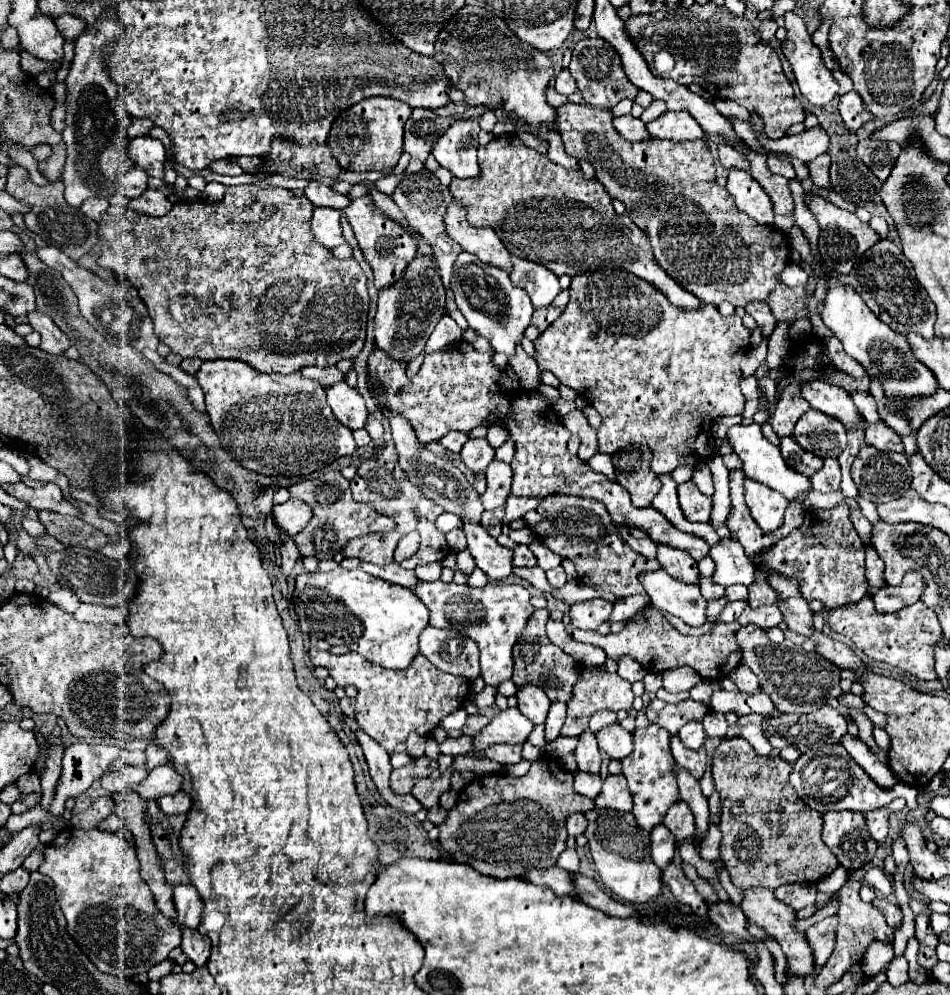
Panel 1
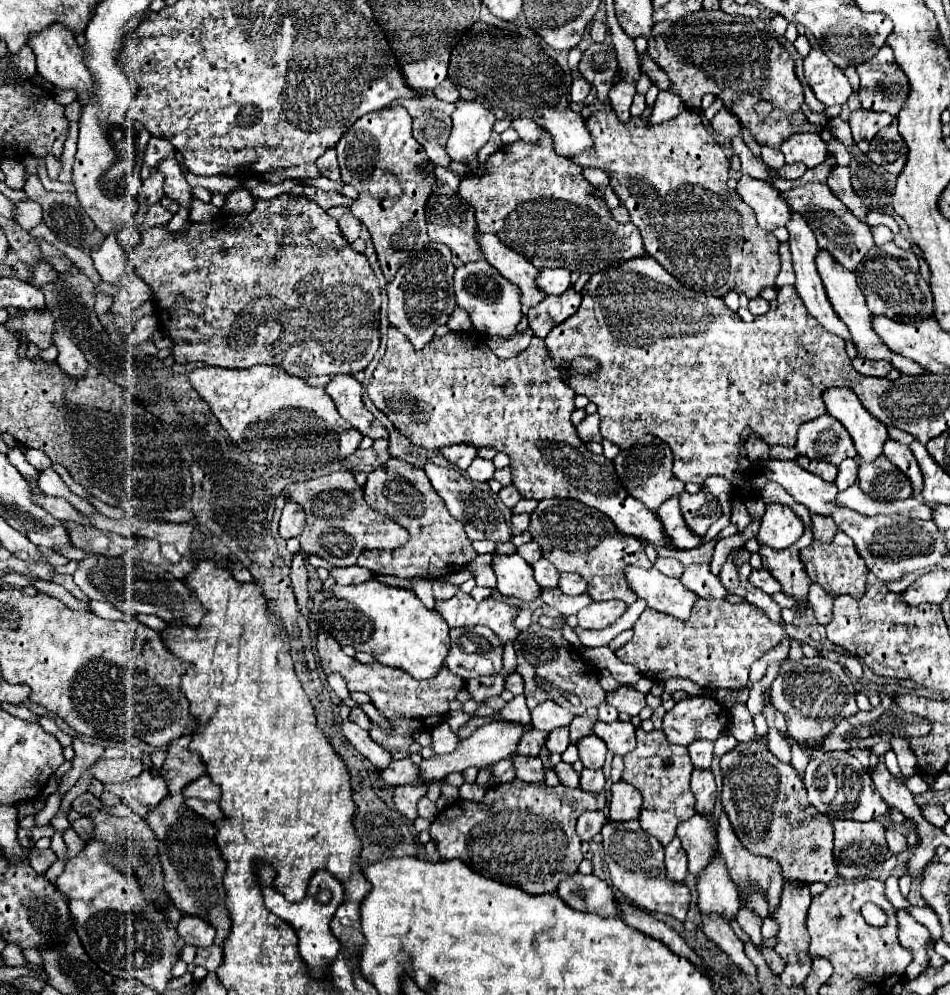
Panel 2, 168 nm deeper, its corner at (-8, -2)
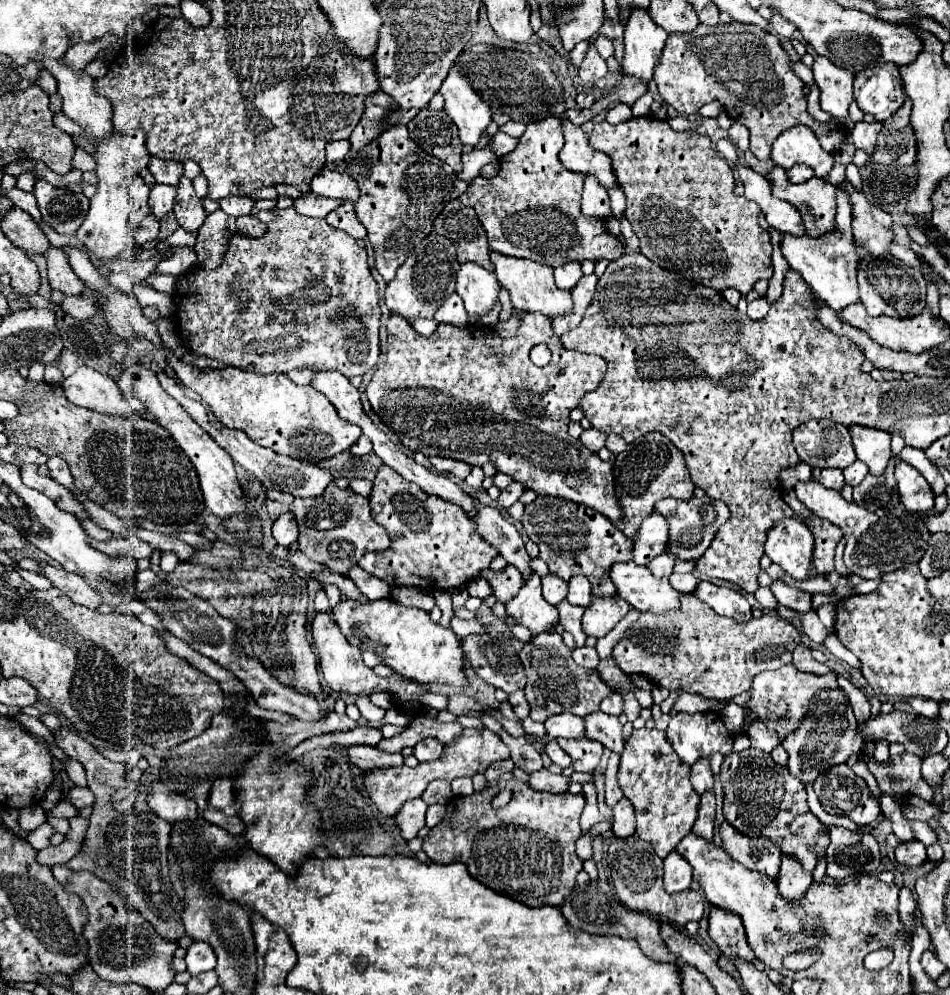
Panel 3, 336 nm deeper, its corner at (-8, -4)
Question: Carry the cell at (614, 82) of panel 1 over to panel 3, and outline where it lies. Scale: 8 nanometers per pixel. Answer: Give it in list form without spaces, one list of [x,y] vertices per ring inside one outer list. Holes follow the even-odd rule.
[[[589,45],[589,51],[579,67],[579,77],[583,83],[597,83],[599,79],[603,79],[607,75],[607,63],[605,59],[597,53],[595,45]]]

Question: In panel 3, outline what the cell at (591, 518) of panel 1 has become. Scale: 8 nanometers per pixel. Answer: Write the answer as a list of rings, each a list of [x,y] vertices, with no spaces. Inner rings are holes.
[[[537,497],[533,503],[525,505],[521,523],[529,539],[539,545],[539,557],[549,565],[553,575],[561,577],[563,581],[569,581],[573,575],[585,575],[593,585],[595,597],[615,595],[609,569],[617,561],[631,561],[633,541],[625,537],[605,515],[567,499]]]

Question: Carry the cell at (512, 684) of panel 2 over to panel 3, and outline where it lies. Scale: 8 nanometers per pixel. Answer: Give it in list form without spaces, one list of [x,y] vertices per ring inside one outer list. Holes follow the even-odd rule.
[[[515,691],[513,695],[509,695],[509,703],[513,705],[513,709],[515,709],[515,713],[517,713],[517,717],[519,717],[519,719],[529,717],[531,707],[529,707],[529,703],[527,703],[527,699],[525,699],[525,693],[523,693],[523,691]]]

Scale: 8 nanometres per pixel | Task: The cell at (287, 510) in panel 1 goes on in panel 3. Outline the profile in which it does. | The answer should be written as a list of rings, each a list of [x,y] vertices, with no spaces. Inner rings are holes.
[[[287,511],[283,513],[275,523],[273,523],[273,537],[279,545],[289,547],[291,543],[297,541],[297,523],[293,519],[293,515]]]

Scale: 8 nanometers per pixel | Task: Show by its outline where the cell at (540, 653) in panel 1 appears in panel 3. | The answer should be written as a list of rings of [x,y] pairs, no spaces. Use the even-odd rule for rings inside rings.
[[[541,633],[533,641],[525,643],[525,647],[519,653],[525,673],[527,673],[527,687],[525,695],[531,705],[531,719],[545,721],[551,715],[559,713],[573,713],[579,717],[585,717],[599,709],[599,703],[611,695],[611,687],[601,679],[599,671],[579,667],[571,659],[571,649],[563,643],[563,637],[559,633]]]

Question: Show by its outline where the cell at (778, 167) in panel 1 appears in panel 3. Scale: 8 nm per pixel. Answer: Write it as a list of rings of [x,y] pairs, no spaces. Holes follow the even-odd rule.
[[[797,163],[791,169],[787,169],[787,177],[791,183],[803,183],[813,177],[813,171],[805,163]]]

